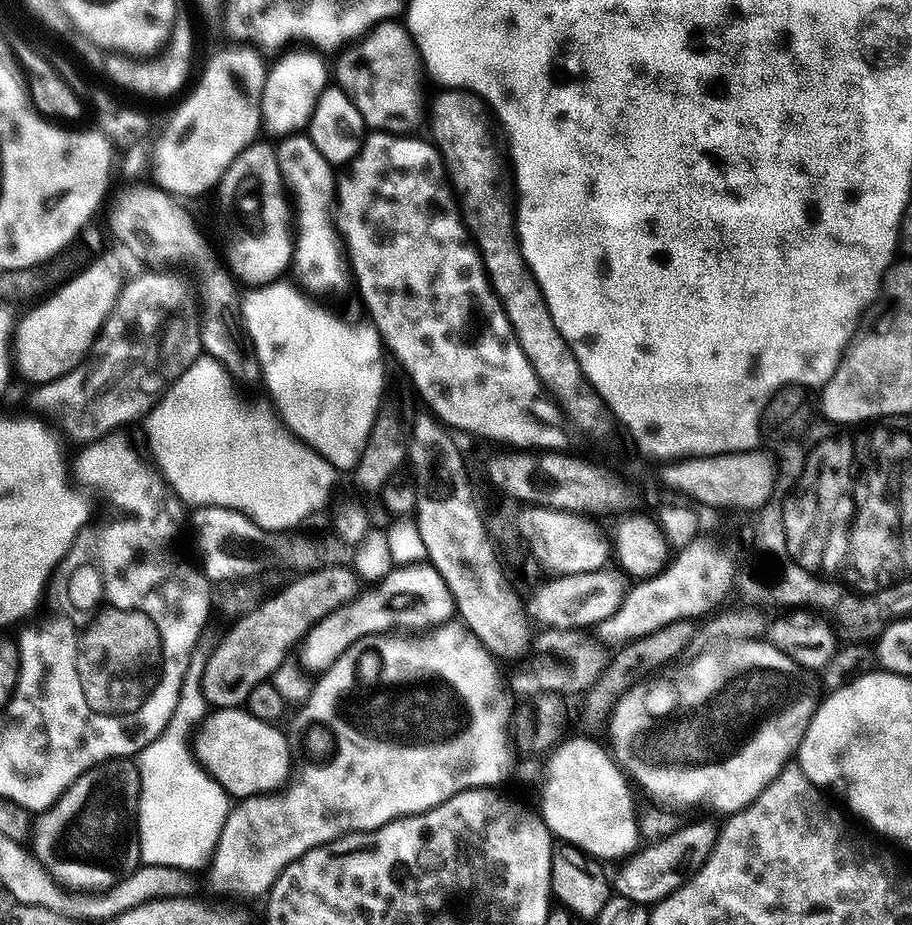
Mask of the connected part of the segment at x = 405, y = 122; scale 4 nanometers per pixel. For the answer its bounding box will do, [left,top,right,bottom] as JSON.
[334,18,426,134]

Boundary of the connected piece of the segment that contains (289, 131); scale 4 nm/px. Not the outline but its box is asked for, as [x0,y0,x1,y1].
[260,50,330,138]

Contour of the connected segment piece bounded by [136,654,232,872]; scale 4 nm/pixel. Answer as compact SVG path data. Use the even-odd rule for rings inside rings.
M193 655L192 661L186 666L186 674L182 678L182 690L178 694L174 714L170 714L170 722L166 722L162 734L154 742L148 743L136 758L140 778L137 828L143 865L174 867L185 872L200 865L203 867L216 849L217 838L220 837L221 828L225 825L225 819L232 808L228 793L200 764L192 745L194 733L203 724L210 711L210 705L203 696L202 690L203 668L207 660L207 655Z

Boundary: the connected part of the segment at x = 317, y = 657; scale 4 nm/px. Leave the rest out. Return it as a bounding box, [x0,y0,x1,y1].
[298,562,456,673]

